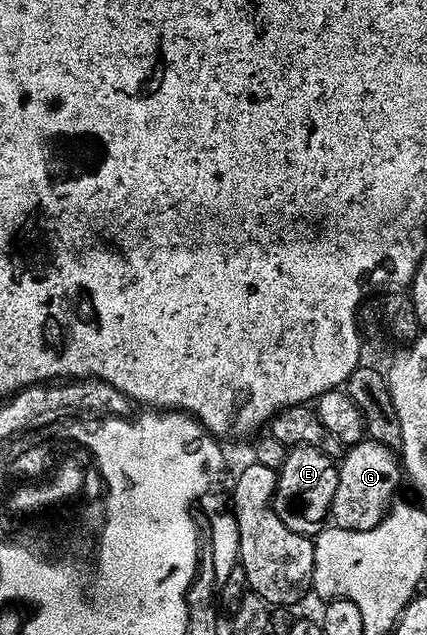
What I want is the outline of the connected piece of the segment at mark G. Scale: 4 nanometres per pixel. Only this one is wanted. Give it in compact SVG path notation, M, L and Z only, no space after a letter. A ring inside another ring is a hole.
M363 440L351 445L341 455L337 467L338 483L336 496L332 496L329 521L345 530L372 528L386 515L395 501L394 493L397 492L398 485L404 482L404 471L395 451L379 442Z

